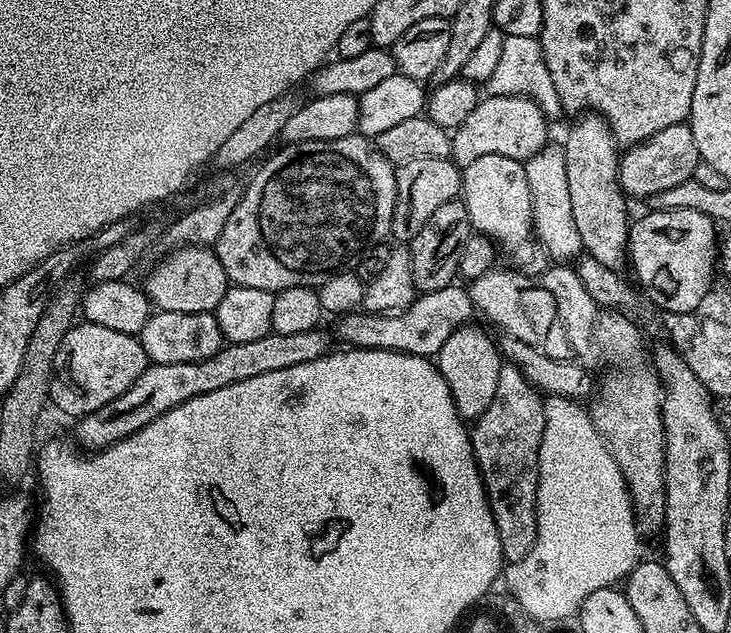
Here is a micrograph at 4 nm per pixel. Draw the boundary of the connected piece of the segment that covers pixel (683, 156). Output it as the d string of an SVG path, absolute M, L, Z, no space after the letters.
M687 123L666 126L666 130L658 130L658 134L646 138L641 144L631 145L625 152L619 157L619 174L621 190L628 198L633 196L647 198L662 190L670 190L670 186L678 186L678 182L691 180L695 177L696 165L701 163L698 146L694 146L694 134Z

